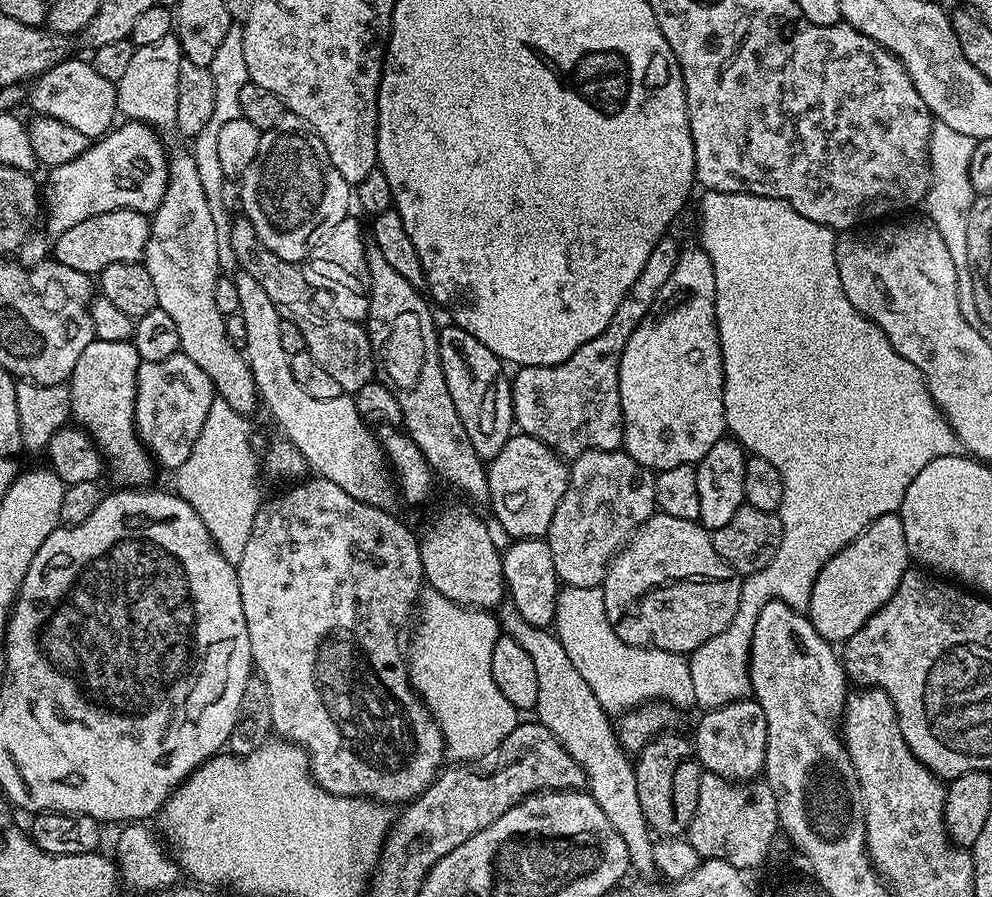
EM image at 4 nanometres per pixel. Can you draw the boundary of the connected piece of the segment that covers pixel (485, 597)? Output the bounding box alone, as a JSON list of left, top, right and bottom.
[419,507,506,610]

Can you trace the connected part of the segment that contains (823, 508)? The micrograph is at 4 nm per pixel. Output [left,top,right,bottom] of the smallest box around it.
[687,192,964,710]

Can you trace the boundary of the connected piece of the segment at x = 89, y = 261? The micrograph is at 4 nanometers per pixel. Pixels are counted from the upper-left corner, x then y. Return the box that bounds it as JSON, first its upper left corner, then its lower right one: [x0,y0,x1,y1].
[50,208,150,274]

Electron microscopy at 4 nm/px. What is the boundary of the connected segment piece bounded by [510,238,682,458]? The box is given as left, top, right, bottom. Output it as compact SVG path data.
M665 238L650 250L650 258L646 258L646 266L642 266L642 274L634 278L634 286L622 298L618 310L614 310L614 318L610 318L610 326L598 334L598 338L590 338L586 346L578 346L566 362L541 368L520 368L517 376L511 377L512 415L514 424L523 435L538 438L544 444L555 448L565 458L575 458L590 450L617 451L624 443L624 419L620 409L620 363L626 350L626 342L630 342L630 334L638 330L638 326L653 311L652 303L660 300L662 286L666 286L666 278L674 274L674 266L678 266L678 258L682 251L671 238Z

